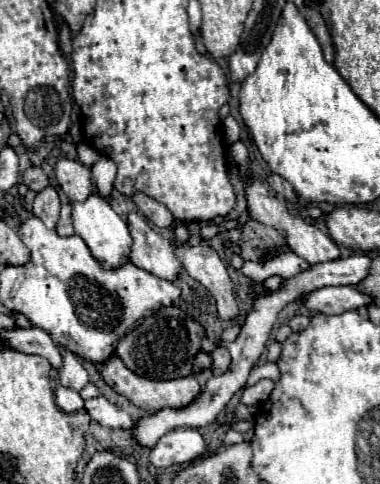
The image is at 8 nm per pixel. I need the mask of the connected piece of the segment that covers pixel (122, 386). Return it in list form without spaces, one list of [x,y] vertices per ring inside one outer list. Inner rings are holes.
[[[112,356],[110,360],[104,362],[102,378],[118,394],[122,394],[134,406],[144,408],[150,414],[154,414],[154,412],[158,412],[162,408],[184,408],[184,406],[192,404],[198,398],[198,394],[200,394],[200,384],[192,376],[176,378],[176,380],[148,380],[148,378],[142,378],[142,376],[136,376],[134,372],[130,372],[118,356]]]

